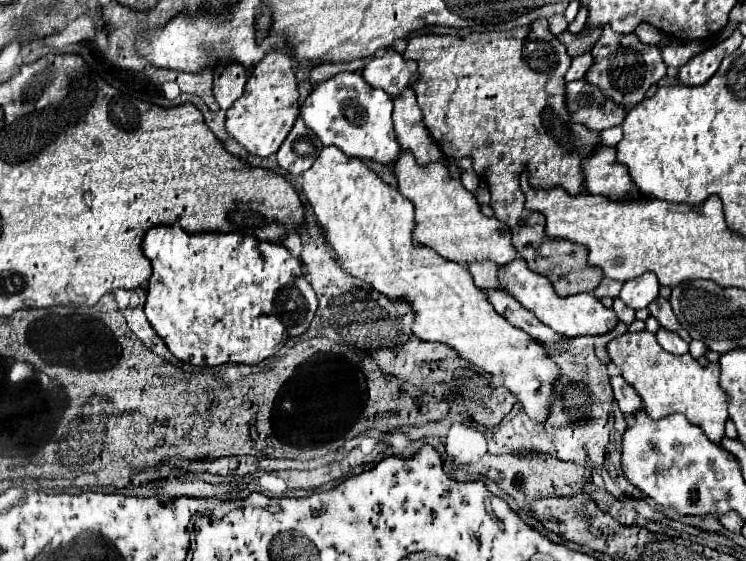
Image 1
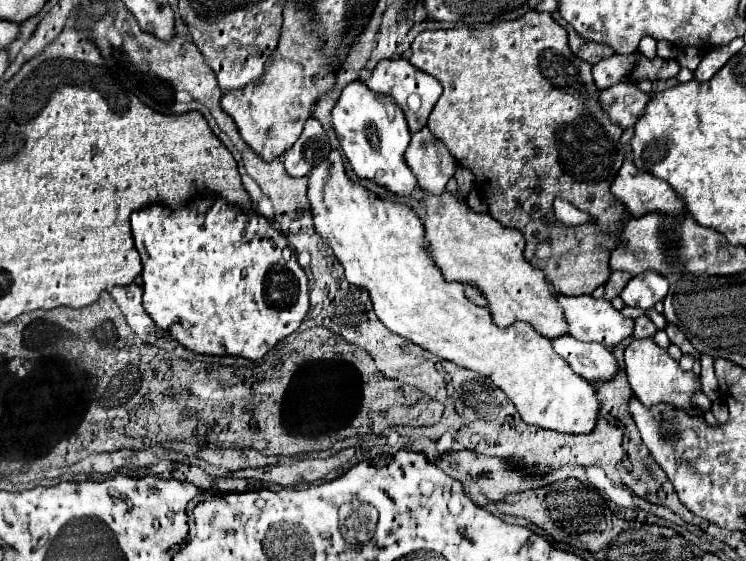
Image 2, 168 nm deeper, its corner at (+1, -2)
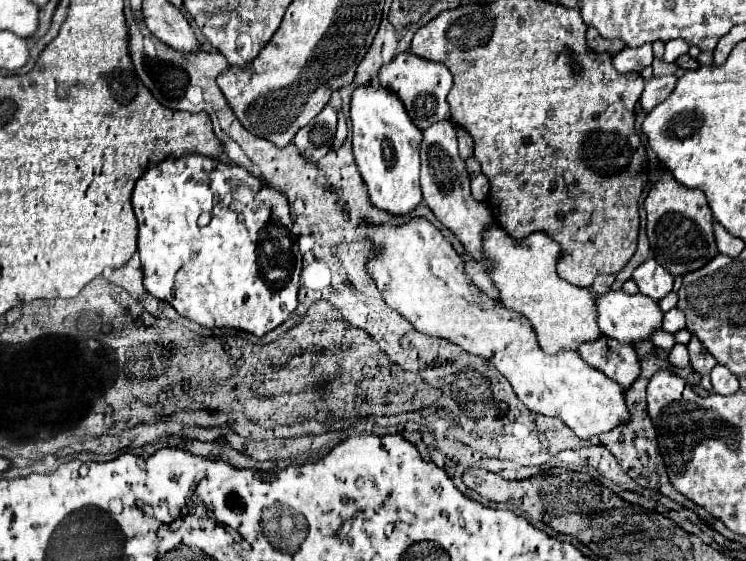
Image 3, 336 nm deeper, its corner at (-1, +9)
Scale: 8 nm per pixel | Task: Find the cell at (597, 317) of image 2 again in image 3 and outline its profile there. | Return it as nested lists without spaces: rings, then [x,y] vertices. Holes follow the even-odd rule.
[[[609,291],[605,295],[595,295],[595,317],[597,325],[603,335],[617,339],[619,343],[635,343],[639,339],[649,339],[649,335],[655,329],[661,329],[661,319],[663,313],[657,305],[657,301],[637,293],[637,295],[627,295],[625,291]]]

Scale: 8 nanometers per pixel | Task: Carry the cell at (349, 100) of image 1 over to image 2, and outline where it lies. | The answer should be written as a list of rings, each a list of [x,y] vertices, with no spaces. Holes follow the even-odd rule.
[[[353,82],[345,86],[339,102],[331,112],[331,120],[343,152],[359,178],[373,180],[375,184],[387,188],[397,196],[409,196],[417,188],[417,180],[405,162],[405,150],[411,142],[411,132],[399,104],[389,98],[389,114],[381,96],[371,92],[363,82]]]

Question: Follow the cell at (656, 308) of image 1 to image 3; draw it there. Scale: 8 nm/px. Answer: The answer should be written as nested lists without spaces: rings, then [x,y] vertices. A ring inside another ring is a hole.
[[[691,335],[691,341],[687,345],[689,349],[689,357],[691,357],[691,365],[699,375],[709,375],[711,369],[717,365],[715,357],[711,357],[711,353],[707,353],[707,349],[701,345],[701,341]]]

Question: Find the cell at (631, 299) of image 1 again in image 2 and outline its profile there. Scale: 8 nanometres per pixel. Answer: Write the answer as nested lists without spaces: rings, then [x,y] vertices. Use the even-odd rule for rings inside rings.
[[[645,270],[633,276],[621,292],[621,298],[627,306],[637,308],[653,308],[657,302],[665,300],[669,290],[669,282],[655,270]]]

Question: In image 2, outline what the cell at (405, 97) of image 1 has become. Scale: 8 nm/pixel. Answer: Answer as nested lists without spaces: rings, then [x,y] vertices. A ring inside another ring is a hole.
[[[429,128],[415,132],[407,148],[407,164],[413,170],[419,188],[427,194],[441,196],[449,178],[455,174],[457,160],[443,142],[437,142]]]

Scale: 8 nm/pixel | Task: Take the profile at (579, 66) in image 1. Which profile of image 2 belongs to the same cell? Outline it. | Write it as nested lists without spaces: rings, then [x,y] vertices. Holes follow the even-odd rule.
[[[613,54],[611,58],[597,62],[593,66],[593,78],[595,78],[597,88],[605,90],[613,84],[629,80],[633,68],[637,66],[637,60],[639,60],[639,56],[617,56],[617,54]]]

